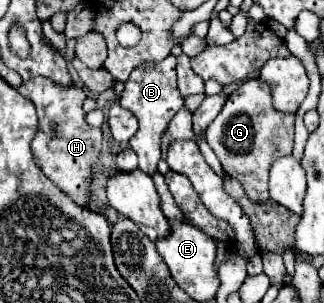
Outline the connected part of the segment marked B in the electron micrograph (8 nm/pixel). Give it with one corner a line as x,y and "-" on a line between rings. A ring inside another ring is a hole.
170,54
164,62
158,64
158,68
136,68
128,82
126,90
120,96
120,106
128,108
140,122
140,130
130,140
130,148
138,154
138,168
146,174
156,172
156,164
160,160
160,138
166,130
168,122
174,118
174,114
184,106
184,98
176,88
176,58

